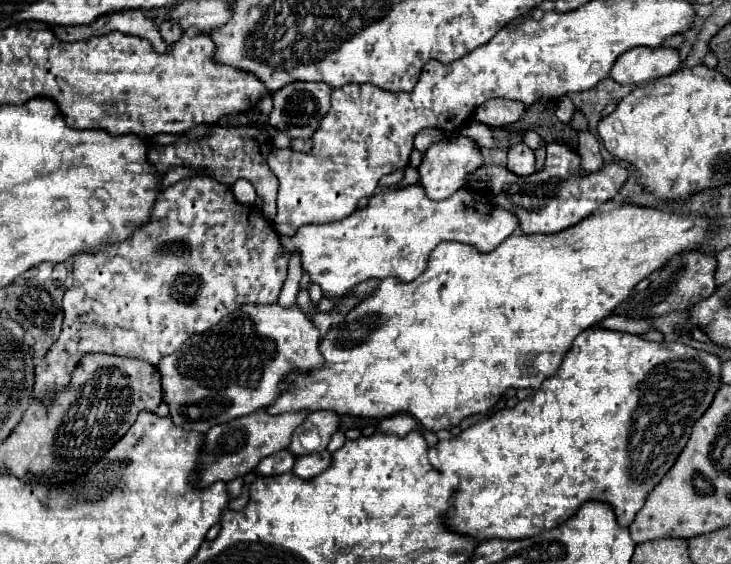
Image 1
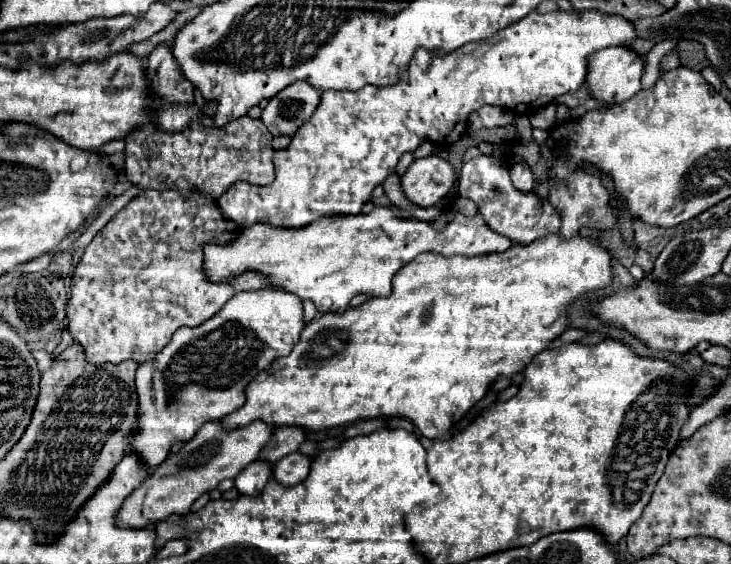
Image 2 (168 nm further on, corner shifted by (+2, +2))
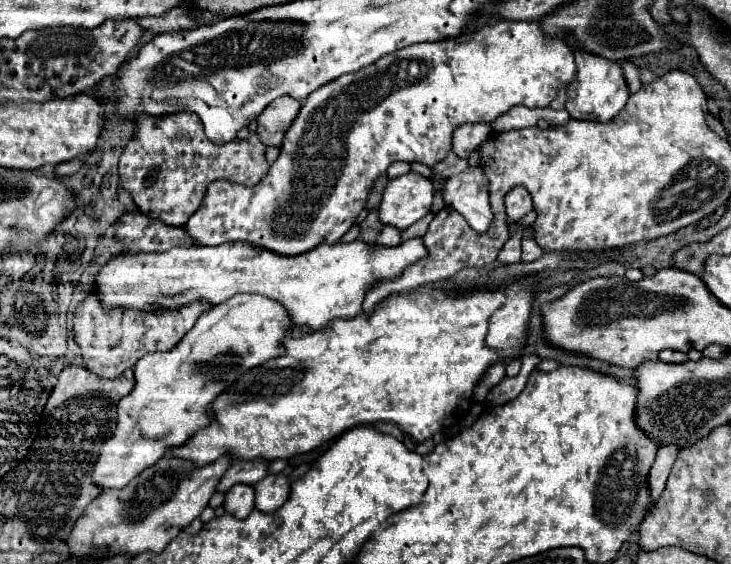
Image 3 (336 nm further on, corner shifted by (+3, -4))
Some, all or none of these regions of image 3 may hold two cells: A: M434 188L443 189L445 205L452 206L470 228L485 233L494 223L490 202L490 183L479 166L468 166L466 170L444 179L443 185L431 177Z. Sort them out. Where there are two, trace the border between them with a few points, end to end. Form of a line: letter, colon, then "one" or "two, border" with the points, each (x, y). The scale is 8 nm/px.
A: one

